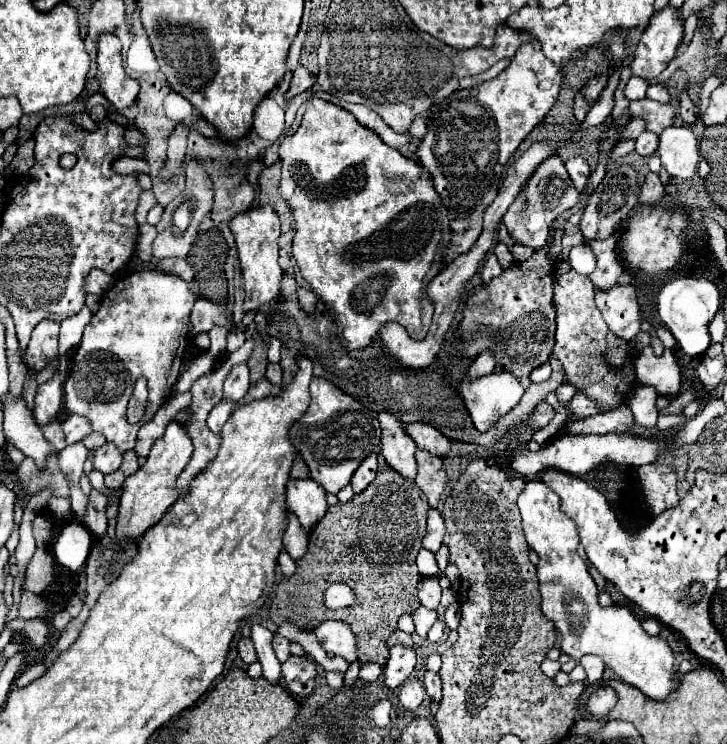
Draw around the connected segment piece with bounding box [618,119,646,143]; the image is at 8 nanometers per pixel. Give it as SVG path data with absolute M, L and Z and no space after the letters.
M630 119L626 123L626 127L620 131L620 137L618 137L618 143L620 141L628 141L628 139L636 139L642 131L644 131L644 121L642 119Z

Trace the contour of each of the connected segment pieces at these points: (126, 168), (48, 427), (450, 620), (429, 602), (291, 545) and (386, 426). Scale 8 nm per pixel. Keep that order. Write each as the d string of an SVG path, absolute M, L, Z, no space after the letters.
M121 157L114 161L112 168L121 174L129 174L135 171L149 174L149 166L146 161L137 158Z
M52 421L52 423L46 423L42 427L42 433L44 437L54 445L56 451L60 451L66 443L64 443L64 437L62 437L62 429L60 429L60 423L58 421Z
M454 601L450 607L446 607L442 621L448 625L448 629L458 627L458 621L460 621L460 605L458 605L458 601Z
M422 577L418 583L418 599L428 609L438 609L440 605L440 585L438 577Z
M294 513L288 515L288 523L284 529L284 547L286 551L292 555L292 559L300 559L306 553L306 545L308 545L308 533L304 531L304 527L298 523L298 517Z
M380 413L380 429L382 429L382 457L386 463L404 475L404 479L414 481L416 479L416 443L406 435L402 423L390 415Z

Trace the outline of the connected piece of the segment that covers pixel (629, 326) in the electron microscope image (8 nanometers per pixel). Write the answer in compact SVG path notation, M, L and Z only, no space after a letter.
M612 285L608 291L596 291L596 305L614 335L632 341L640 333L640 307L636 301L634 285Z

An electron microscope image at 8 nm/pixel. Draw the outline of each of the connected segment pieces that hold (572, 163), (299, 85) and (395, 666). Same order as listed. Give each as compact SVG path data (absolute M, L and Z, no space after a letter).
M572 157L572 159L566 161L566 169L568 169L568 175L570 175L574 187L578 191L582 191L586 187L586 183L588 183L588 177L590 177L590 167L588 167L586 159Z
M300 65L300 67L294 71L292 85L290 85L286 97L294 97L294 95L298 95L298 93L302 93L302 91L308 91L314 83L316 83L316 77L314 77L306 67Z
M394 645L384 667L384 679L390 689L402 685L416 667L416 651L406 645Z

